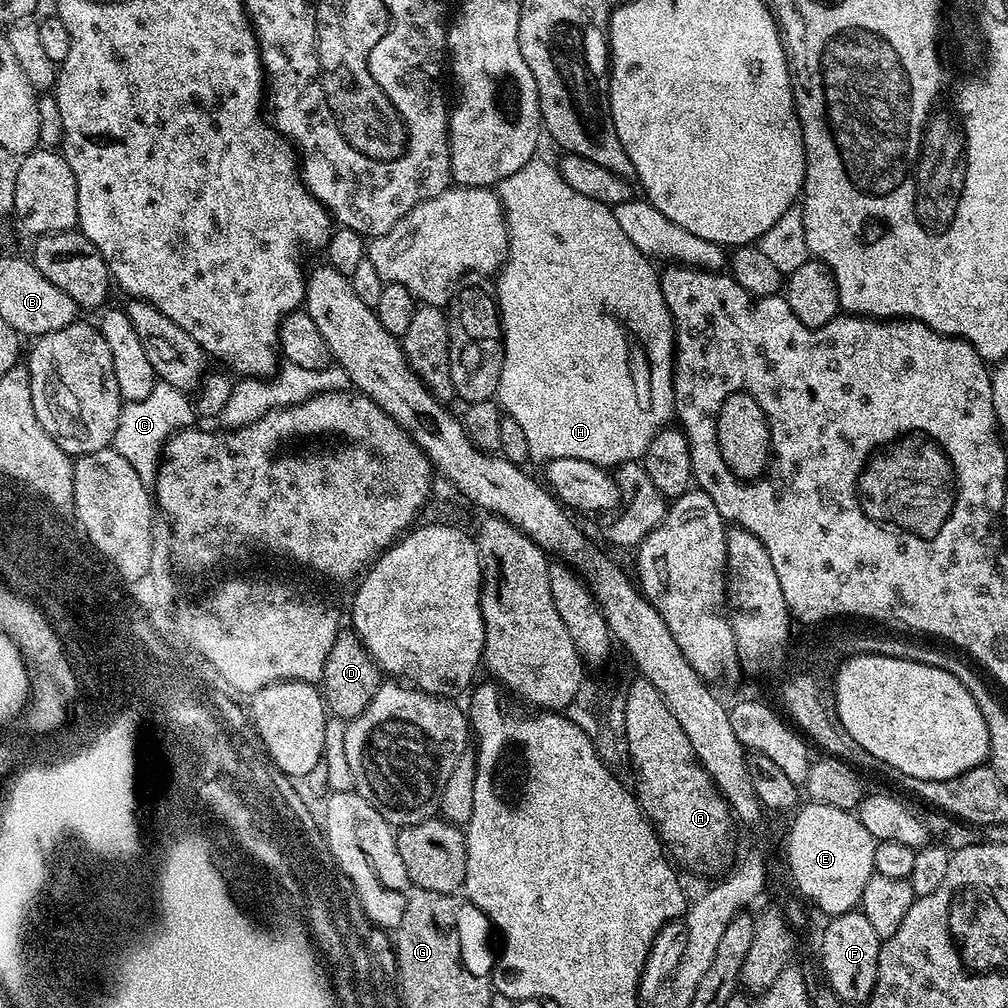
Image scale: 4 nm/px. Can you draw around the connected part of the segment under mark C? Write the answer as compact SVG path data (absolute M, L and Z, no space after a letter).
M157 382L154 390L146 394L138 402L127 402L120 409L118 426L111 442L111 447L115 448L134 470L138 470L138 478L146 482L155 481L156 469L160 467L164 445L168 439L193 423L194 404L183 392L179 392L174 386L163 382Z

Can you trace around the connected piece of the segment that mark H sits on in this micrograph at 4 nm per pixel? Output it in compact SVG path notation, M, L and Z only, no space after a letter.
M533 158L529 164L522 166L522 170L518 170L514 174L510 174L505 180L500 181L498 185L498 195L500 204L504 208L504 219L508 222L508 257L504 259L504 267L498 273L500 281L496 284L495 299L498 301L498 311L500 313L500 323L502 325L502 339L504 342L504 361L502 362L502 378L500 379L500 391L498 393L499 403L502 405L503 411L507 415L514 418L514 422L518 422L518 426L522 426L522 430L526 430L526 442L528 443L528 451L531 459L547 462L554 458L582 458L586 462L594 462L601 466L619 466L625 464L628 460L639 461L645 450L650 446L650 442L654 442L654 438L663 430L669 427L670 421L674 416L674 401L672 399L672 374L674 371L674 353L676 350L676 329L672 326L672 315L666 306L666 298L662 296L662 286L660 285L660 272L657 266L649 257L641 253L634 243L630 242L625 231L618 226L618 221L612 213L612 208L607 204L586 198L586 194L578 194L578 190L574 190L574 186L566 183L560 177L559 167L547 164L541 158Z

